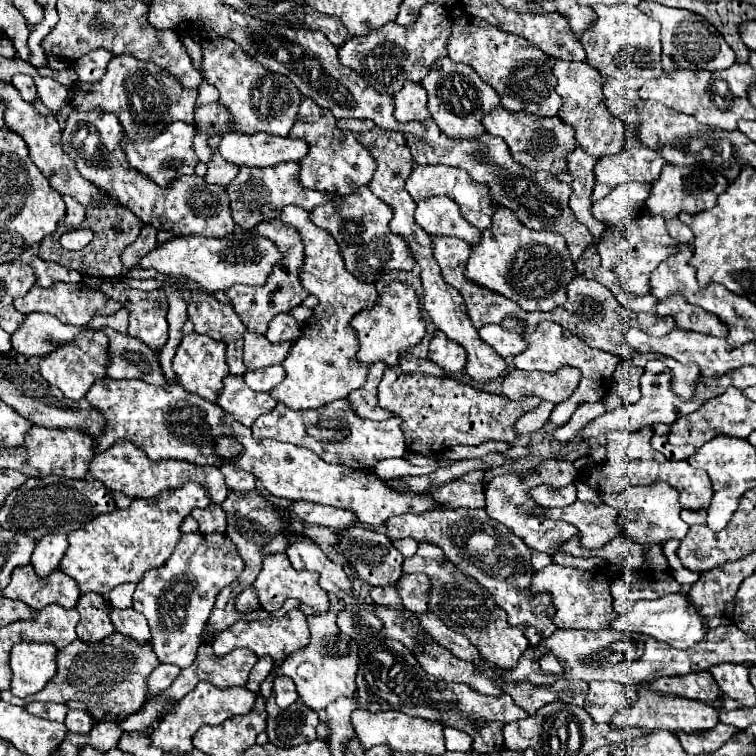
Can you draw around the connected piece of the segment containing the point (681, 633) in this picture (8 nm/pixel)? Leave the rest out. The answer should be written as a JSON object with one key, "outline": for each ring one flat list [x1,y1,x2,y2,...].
{"outline":[[684,592,668,594,668,596,662,596,656,600,640,600,628,612,624,612,616,620,612,620,610,628,620,630,620,632,648,634,648,636,654,636,656,640,662,640,662,642,670,644,672,648,680,648,680,650,692,648,708,632,708,624,704,622,704,618,700,616,696,606,690,602,690,598]]}

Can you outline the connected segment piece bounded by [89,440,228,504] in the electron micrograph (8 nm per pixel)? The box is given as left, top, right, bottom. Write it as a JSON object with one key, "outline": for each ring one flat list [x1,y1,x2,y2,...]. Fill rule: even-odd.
{"outline":[[118,440,108,450,98,452,90,463,89,472,94,480,102,482,108,490,122,492,132,498,154,498,160,492,178,490,188,482,200,484,208,492,212,504,222,504,224,498,228,496,224,476,220,474,218,468,196,466,196,464,184,462,184,460,178,460,178,462,176,460,150,460,144,454,144,450,140,450,140,446,136,446,134,442,128,442,128,440]]}

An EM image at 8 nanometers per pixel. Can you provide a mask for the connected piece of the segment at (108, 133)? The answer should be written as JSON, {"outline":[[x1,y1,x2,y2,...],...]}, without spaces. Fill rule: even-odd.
{"outline":[[92,110,92,112,72,112,62,132,62,148,68,158,76,164,78,172,100,186,104,192,120,198,120,202,130,208,142,222,148,222,156,230,166,230,176,236,200,234,206,238,224,238,234,232,236,224,232,220,232,210,228,194,220,186,208,184,204,178,180,176,168,186,158,186,148,176,134,170,122,150,122,126,114,114]]}

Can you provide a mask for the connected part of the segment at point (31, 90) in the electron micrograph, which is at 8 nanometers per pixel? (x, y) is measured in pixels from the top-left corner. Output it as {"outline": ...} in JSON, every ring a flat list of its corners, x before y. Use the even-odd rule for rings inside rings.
{"outline":[[16,74,12,78,12,84,18,88,18,92,22,94,24,100,32,100,36,98,36,84,34,84,34,78,32,76,24,76,24,74]]}

